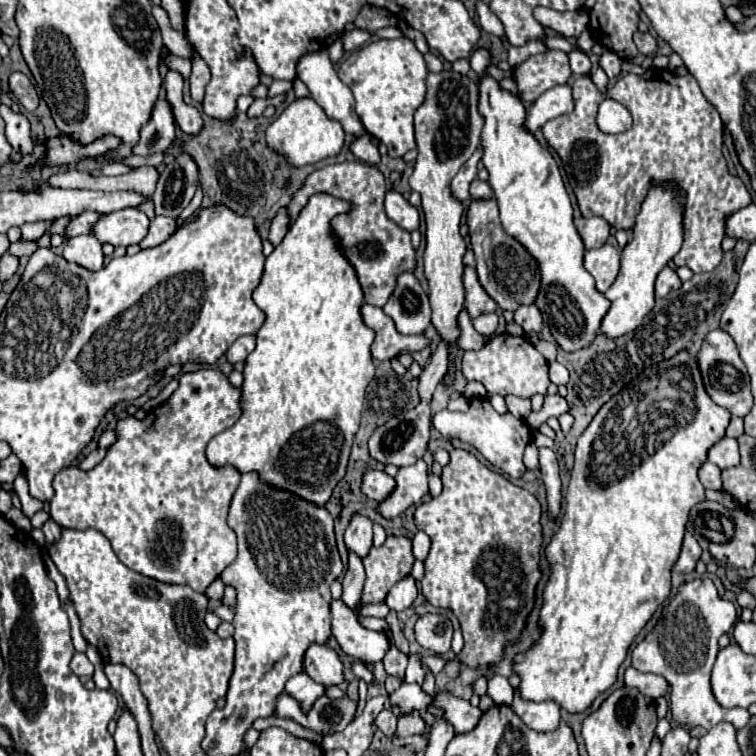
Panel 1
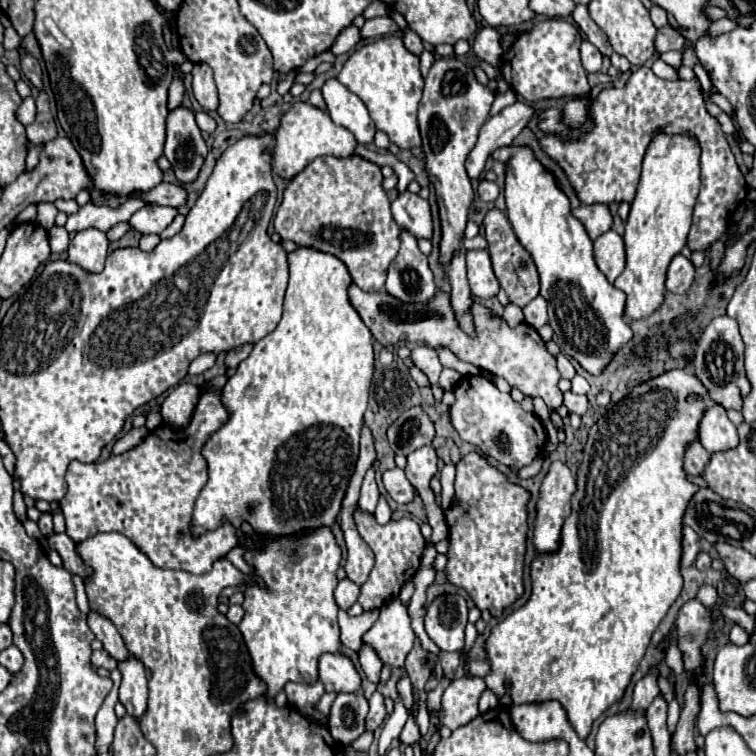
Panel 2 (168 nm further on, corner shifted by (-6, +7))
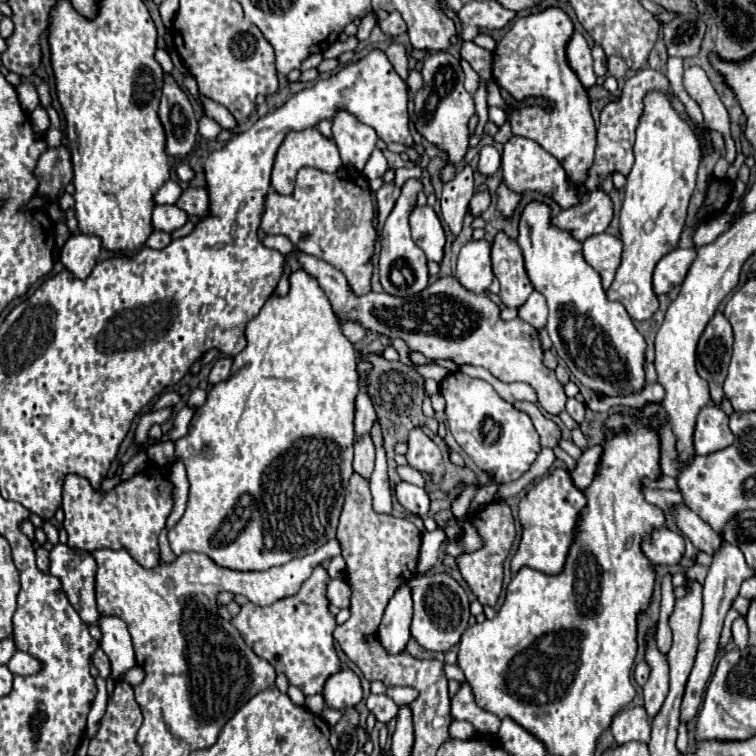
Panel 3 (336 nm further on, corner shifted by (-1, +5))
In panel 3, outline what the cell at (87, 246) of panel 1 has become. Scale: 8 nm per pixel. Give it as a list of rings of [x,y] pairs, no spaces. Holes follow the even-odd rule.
[[[73,234],[61,248],[63,266],[79,280],[85,280],[101,254],[101,240],[89,234]]]

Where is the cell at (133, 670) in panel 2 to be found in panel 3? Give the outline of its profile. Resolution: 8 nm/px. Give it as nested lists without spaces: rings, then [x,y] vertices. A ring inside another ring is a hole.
[[[101,614],[99,628],[101,628],[99,646],[111,660],[111,668],[113,668],[111,676],[115,680],[123,680],[125,672],[135,666],[135,652],[133,652],[131,636],[127,632],[127,624],[117,616]]]

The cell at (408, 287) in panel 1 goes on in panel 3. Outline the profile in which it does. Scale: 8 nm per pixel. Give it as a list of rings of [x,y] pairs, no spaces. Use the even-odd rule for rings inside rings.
[[[411,178],[401,186],[401,194],[385,220],[383,232],[381,232],[381,248],[379,248],[379,278],[383,284],[383,290],[393,296],[413,296],[427,288],[427,258],[423,250],[413,242],[411,230],[409,230],[409,214],[417,206],[417,194],[423,190],[423,184],[419,178]]]

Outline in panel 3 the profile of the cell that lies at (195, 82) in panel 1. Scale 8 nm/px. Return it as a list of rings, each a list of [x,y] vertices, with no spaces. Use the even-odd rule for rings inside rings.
[[[201,96],[201,100],[205,104],[205,114],[211,116],[221,128],[237,128],[237,120],[233,118],[233,114],[227,108],[223,108],[221,104],[215,104],[213,100],[207,100],[203,96]]]

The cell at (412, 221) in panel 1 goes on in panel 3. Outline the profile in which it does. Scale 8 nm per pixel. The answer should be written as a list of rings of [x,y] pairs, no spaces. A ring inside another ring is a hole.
[[[417,206],[415,212],[411,212],[411,232],[415,244],[427,254],[427,258],[441,264],[445,248],[445,230],[431,206]]]

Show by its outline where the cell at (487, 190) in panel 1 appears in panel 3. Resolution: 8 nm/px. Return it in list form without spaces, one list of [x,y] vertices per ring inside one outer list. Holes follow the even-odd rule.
[[[477,192],[477,194],[471,198],[471,202],[469,202],[471,216],[473,216],[473,218],[479,218],[481,212],[485,212],[485,210],[489,208],[489,204],[491,204],[489,192]]]

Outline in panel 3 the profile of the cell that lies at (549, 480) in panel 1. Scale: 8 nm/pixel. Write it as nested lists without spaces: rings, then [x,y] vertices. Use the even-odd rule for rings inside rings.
[[[555,468],[547,478],[535,484],[519,500],[519,522],[523,526],[523,534],[519,548],[511,560],[511,572],[515,574],[523,566],[529,566],[533,570],[551,576],[563,572],[569,548],[575,540],[575,528],[585,506],[587,506],[587,498],[579,488],[575,488],[567,470]]]

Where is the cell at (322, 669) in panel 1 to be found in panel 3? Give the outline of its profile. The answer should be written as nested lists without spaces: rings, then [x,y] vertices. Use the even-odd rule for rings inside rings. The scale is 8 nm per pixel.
[[[341,670],[335,676],[331,676],[325,684],[323,698],[329,708],[335,710],[347,710],[355,708],[363,700],[361,692],[361,682],[359,676],[353,670]]]

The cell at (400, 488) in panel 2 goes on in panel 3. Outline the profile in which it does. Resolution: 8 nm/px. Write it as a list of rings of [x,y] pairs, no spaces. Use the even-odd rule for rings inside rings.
[[[401,482],[397,486],[397,498],[399,498],[401,506],[415,516],[425,516],[429,512],[429,496],[419,486]]]

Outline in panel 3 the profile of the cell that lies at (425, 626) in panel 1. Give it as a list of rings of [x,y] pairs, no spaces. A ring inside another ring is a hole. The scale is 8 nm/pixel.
[[[439,572],[433,576],[413,576],[407,586],[413,594],[413,624],[411,624],[411,636],[427,650],[433,652],[445,652],[459,644],[459,636],[465,632],[469,622],[469,598],[465,588],[447,572]]]

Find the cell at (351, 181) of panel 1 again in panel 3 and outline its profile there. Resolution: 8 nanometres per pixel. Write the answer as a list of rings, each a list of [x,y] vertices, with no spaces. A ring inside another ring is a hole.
[[[303,168],[297,176],[293,194],[281,196],[273,190],[265,196],[265,212],[261,216],[261,230],[265,234],[283,234],[299,250],[329,262],[347,278],[355,296],[371,290],[373,252],[375,252],[375,206],[373,194],[363,174],[355,168],[339,168],[333,174],[315,168]]]

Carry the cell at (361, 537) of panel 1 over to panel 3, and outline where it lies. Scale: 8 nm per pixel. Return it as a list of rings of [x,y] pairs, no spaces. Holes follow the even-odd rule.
[[[365,434],[361,438],[355,438],[353,448],[355,448],[355,460],[353,460],[355,472],[359,472],[363,478],[369,478],[371,468],[375,464],[375,446],[371,442],[371,436]]]

